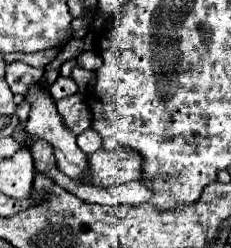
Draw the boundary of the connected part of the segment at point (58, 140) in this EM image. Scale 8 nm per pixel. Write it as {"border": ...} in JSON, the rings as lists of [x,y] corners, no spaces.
{"border":[[[32,86],[30,92],[26,94],[26,100],[32,104],[32,110],[30,110],[30,116],[28,116],[28,124],[26,124],[26,132],[28,134],[34,134],[38,138],[44,138],[52,148],[54,148],[54,156],[56,156],[56,162],[58,162],[58,168],[70,176],[70,178],[80,178],[86,174],[88,170],[88,154],[80,150],[80,146],[76,144],[76,134],[64,124],[62,116],[58,114],[56,106],[54,106],[54,100],[50,100],[50,94],[40,90],[40,86]]]}

